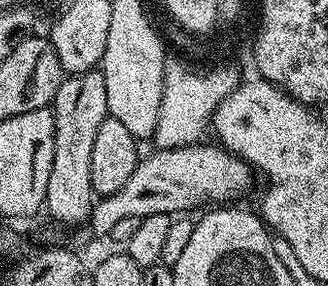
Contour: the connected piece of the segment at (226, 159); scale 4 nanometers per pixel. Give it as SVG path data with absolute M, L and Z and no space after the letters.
M200 142L180 148L161 148L140 159L129 182L117 194L102 197L92 207L89 225L99 236L106 237L121 222L121 218L145 217L149 214L187 214L190 208L204 207L203 200L211 202L239 202L251 192L257 173L240 156L228 152L218 143Z

